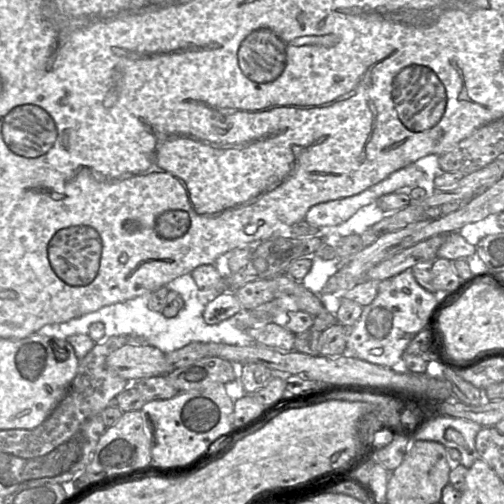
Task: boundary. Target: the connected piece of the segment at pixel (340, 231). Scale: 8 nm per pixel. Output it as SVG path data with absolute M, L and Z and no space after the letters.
M372 202L360 208L351 218L339 225L318 227L318 236L323 239L324 243L328 244L327 241L331 236L362 235L367 229L384 219L385 216L386 213L375 202Z

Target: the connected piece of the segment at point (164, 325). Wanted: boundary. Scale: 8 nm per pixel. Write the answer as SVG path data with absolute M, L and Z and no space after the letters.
M225 253L218 257L214 263L221 276L220 283L215 288L200 290L191 273L180 276L165 286L169 291L180 294L184 301L184 307L172 318L166 318L162 312L149 310L148 301L151 294L144 294L124 302L104 306L95 312L73 318L64 323L45 325L37 333L50 338L66 340L75 334L88 334L92 323L101 322L105 327L106 337L118 335L136 336L148 345L158 348L164 354L181 349L192 342L223 343L235 346L255 345L257 342L248 334L247 330L252 327L260 327L267 323L259 323L259 320L253 316L253 311L242 308L237 314L216 325L207 324L203 318L206 305L223 293L223 278L227 278L233 274L228 265L228 257L229 254Z

